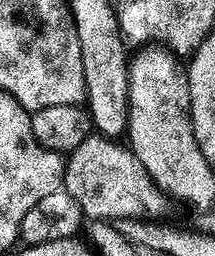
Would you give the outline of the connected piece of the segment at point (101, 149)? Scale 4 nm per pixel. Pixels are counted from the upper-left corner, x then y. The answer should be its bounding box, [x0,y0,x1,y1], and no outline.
[64,135,170,221]

